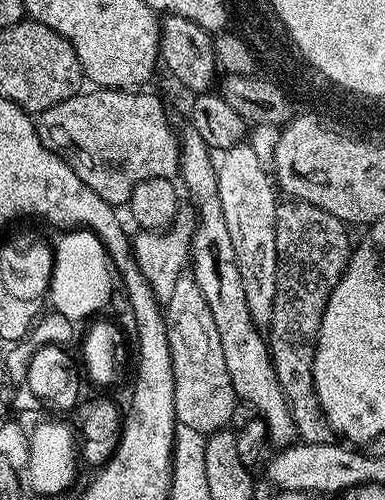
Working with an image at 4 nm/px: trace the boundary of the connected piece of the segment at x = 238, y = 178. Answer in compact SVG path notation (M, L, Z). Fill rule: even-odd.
M250 143L233 145L224 151L216 167L220 207L223 210L227 232L230 233L231 244L234 245L236 264L246 293L247 306L251 311L253 322L259 328L263 328L268 325L271 318L278 282L279 264L274 226L279 205L277 190L268 171L259 163Z

